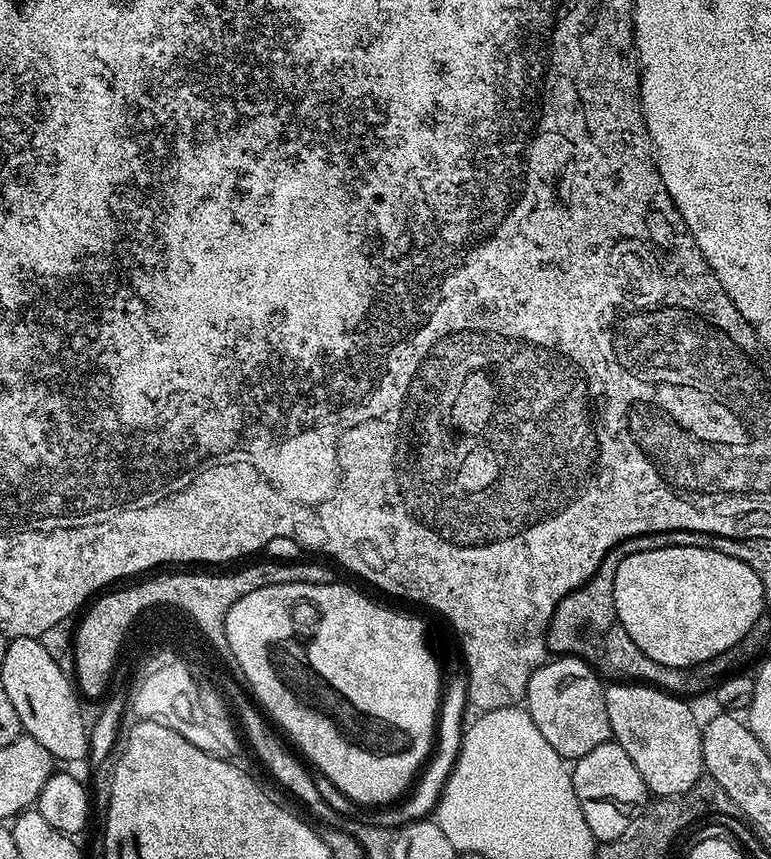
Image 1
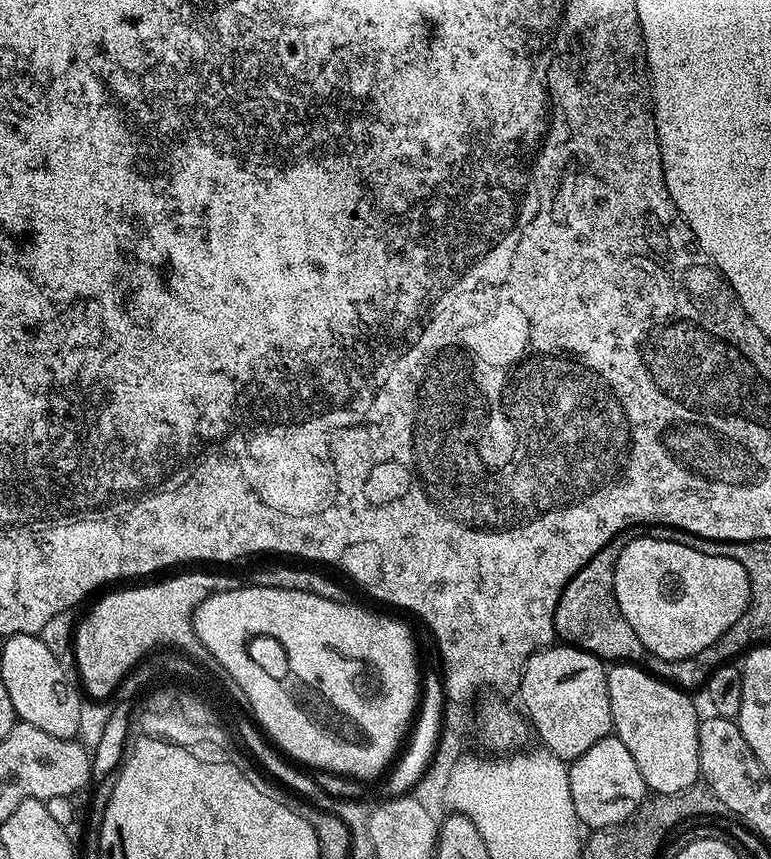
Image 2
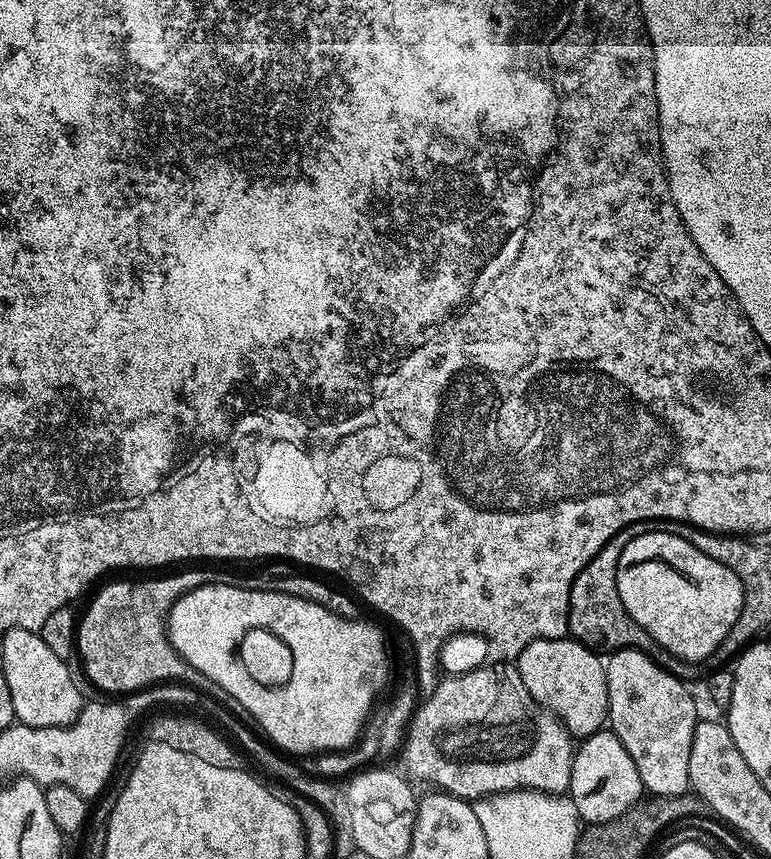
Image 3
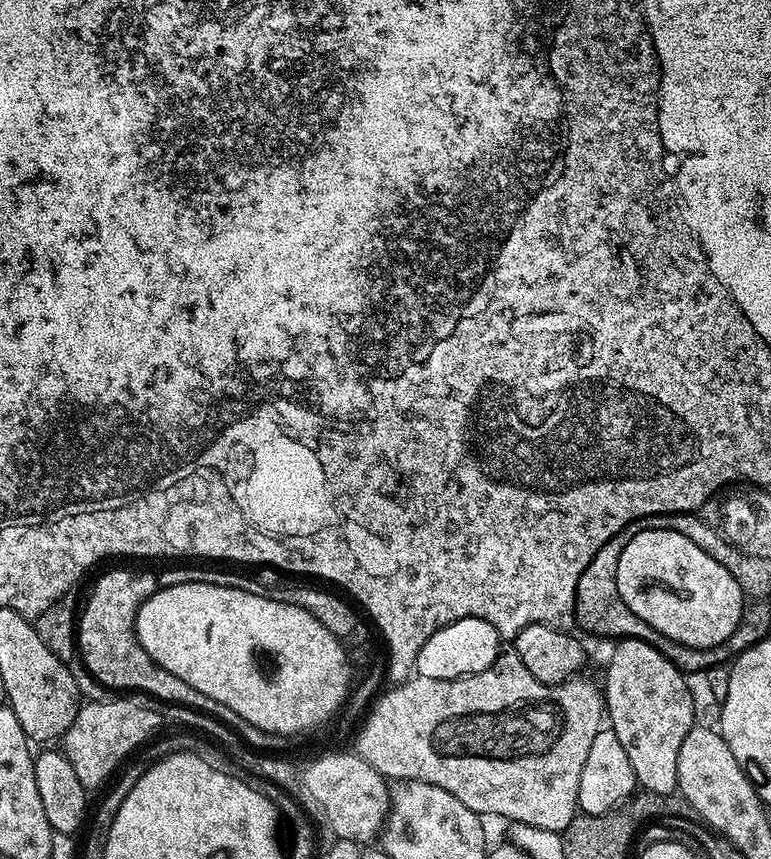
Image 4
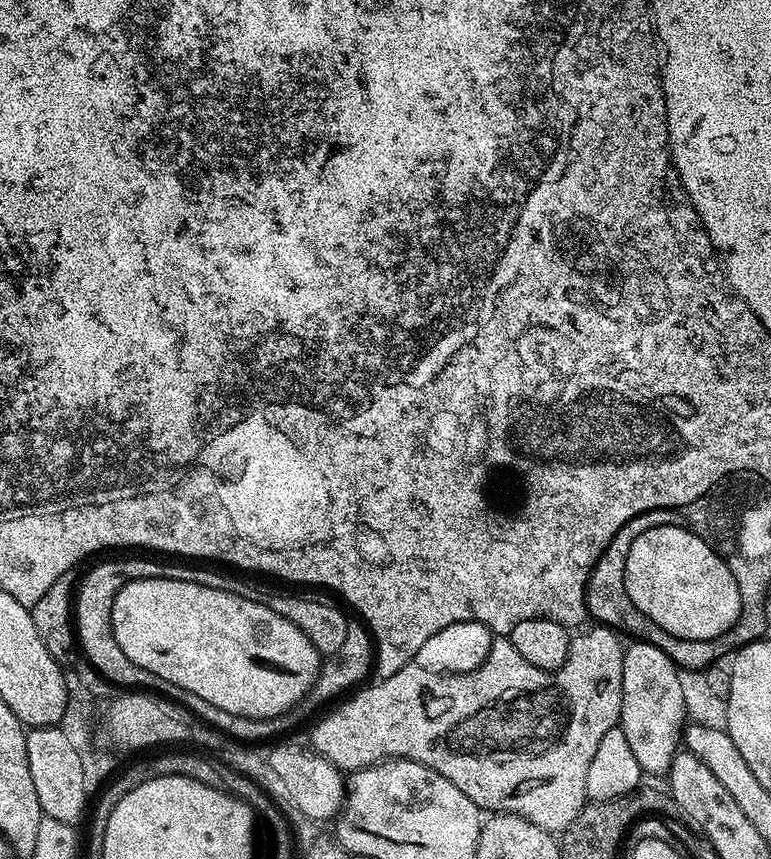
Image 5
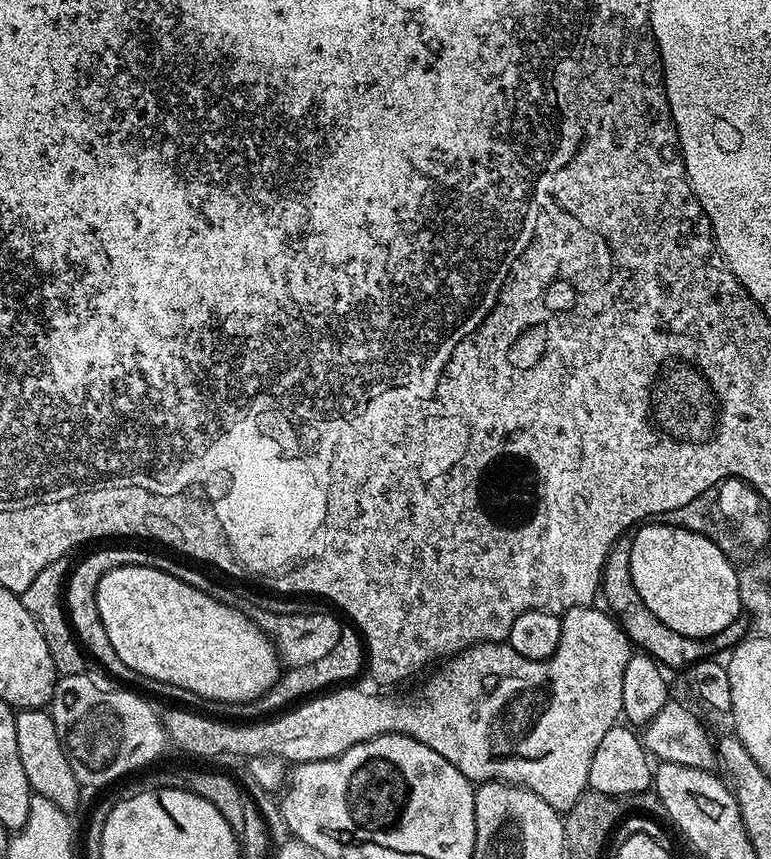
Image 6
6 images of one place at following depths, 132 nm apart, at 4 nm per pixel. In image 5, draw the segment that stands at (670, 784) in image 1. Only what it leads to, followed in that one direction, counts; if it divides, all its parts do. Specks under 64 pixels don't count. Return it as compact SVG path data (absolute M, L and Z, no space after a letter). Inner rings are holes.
M632 642L624 649L622 662L622 710L618 727L634 753L641 773L663 777L682 744L686 713L682 702L680 672L658 646Z

